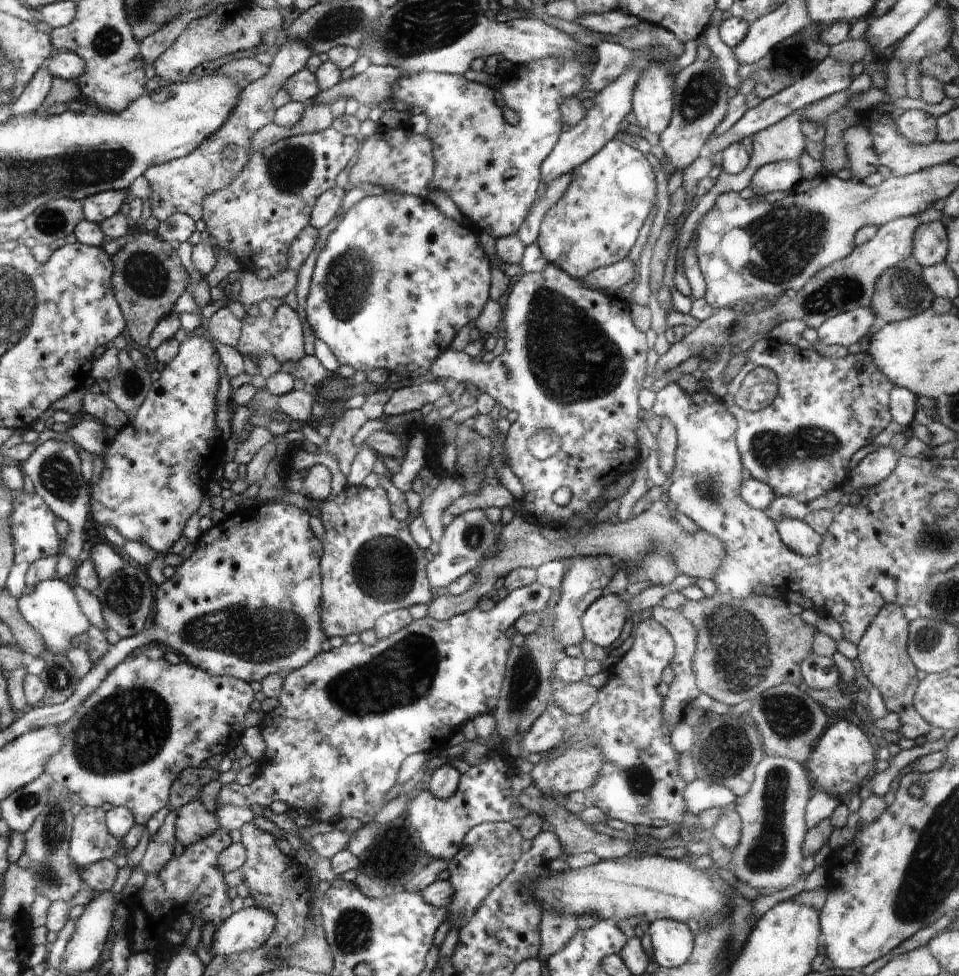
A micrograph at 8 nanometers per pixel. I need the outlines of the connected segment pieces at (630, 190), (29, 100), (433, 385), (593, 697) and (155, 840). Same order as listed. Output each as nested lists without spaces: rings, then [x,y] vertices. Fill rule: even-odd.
[[[612,139],[590,160],[573,170],[573,179],[565,195],[544,215],[537,245],[550,264],[558,265],[575,279],[583,279],[600,267],[626,259],[638,240],[640,228],[656,204],[656,179],[653,168],[642,151],[623,141]]]
[[[46,62],[34,73],[28,86],[25,88],[22,95],[18,97],[14,103],[14,116],[18,114],[28,114],[37,110],[44,102],[46,94],[50,92],[54,82],[53,74],[48,70]]]
[[[426,381],[395,390],[385,404],[384,414],[400,416],[406,413],[420,411],[428,402],[436,402],[440,396],[450,396],[446,385],[440,381]]]
[[[583,681],[571,682],[565,688],[557,689],[553,694],[555,705],[563,709],[571,718],[582,716],[596,704],[600,691]]]
[[[172,810],[164,819],[162,826],[149,837],[149,844],[140,863],[146,876],[155,875],[165,868],[167,862],[174,856],[176,812]]]

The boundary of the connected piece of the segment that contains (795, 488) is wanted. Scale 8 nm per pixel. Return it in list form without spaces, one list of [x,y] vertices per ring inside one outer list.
[[[770,337],[760,338],[747,350],[745,354],[746,362],[742,365],[742,368],[736,373],[736,376],[728,383],[728,393],[733,395],[739,389],[744,377],[754,368],[766,367],[772,370],[774,374],[779,378],[779,391],[776,399],[772,401],[770,406],[759,411],[744,411],[739,410],[736,404],[731,405],[727,409],[735,416],[737,420],[737,431],[735,434],[737,440],[737,447],[741,454],[741,461],[743,467],[750,472],[753,479],[759,480],[764,484],[767,484],[775,494],[776,497],[792,497],[798,500],[798,502],[809,503],[818,498],[819,496],[826,495],[829,492],[841,488],[846,483],[847,476],[850,466],[850,458],[855,452],[858,452],[860,448],[873,442],[874,437],[878,436],[890,423],[894,420],[891,417],[890,407],[889,407],[889,394],[895,384],[892,384],[888,377],[874,364],[872,357],[864,352],[862,349],[852,349],[850,354],[842,358],[828,358],[816,352],[816,349],[811,348],[808,350],[802,350],[798,345],[790,345],[788,343],[782,343],[776,339]]]

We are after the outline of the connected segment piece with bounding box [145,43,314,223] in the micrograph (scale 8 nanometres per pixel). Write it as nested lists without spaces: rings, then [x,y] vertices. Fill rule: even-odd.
[[[301,43],[284,44],[274,54],[267,73],[245,86],[240,93],[237,105],[228,120],[198,148],[184,158],[177,158],[146,170],[145,179],[150,183],[151,215],[161,223],[174,213],[187,214],[192,220],[200,220],[203,215],[205,196],[228,186],[250,160],[252,152],[249,144],[252,135],[263,126],[273,122],[275,110],[271,98],[280,90],[279,86],[291,74],[302,70],[307,60],[314,54]]]

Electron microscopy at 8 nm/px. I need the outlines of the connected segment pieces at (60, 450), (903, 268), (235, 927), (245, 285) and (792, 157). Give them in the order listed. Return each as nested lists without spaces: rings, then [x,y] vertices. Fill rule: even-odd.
[[[49,439],[43,443],[40,442],[38,448],[32,452],[26,462],[20,465],[20,468],[32,480],[35,492],[46,500],[56,515],[62,517],[62,520],[66,520],[70,525],[70,534],[65,540],[66,548],[63,548],[63,552],[70,560],[79,563],[85,556],[82,528],[84,528],[88,514],[90,514],[90,494],[93,492],[90,482],[84,480],[80,474],[80,458],[78,458],[76,450],[68,442]]]
[[[910,255],[893,267],[888,267],[878,278],[870,307],[876,318],[883,320],[883,324],[909,319],[930,308],[934,294],[924,280],[922,269],[918,261]]]
[[[243,908],[216,928],[209,950],[215,957],[259,949],[271,937],[276,921],[274,913],[266,909]]]
[[[288,268],[276,275],[269,275],[268,278],[259,277],[243,269],[239,278],[241,288],[238,301],[249,307],[266,298],[284,298],[289,292],[296,290],[296,280],[297,272]]]
[[[797,110],[780,122],[753,135],[753,151],[749,158],[750,168],[757,171],[768,163],[798,162],[808,142],[800,125],[801,110]]]

